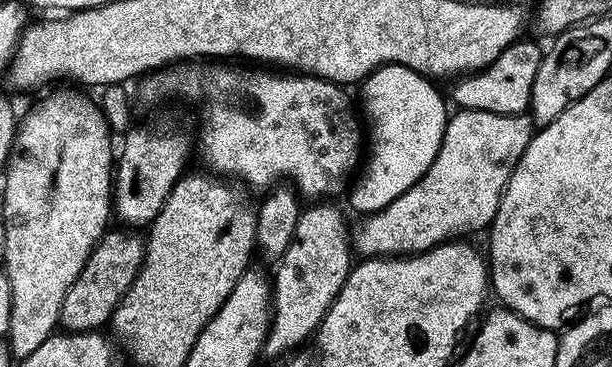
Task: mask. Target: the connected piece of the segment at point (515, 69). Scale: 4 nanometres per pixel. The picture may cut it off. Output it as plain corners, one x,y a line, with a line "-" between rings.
519,41
506,47
500,57
483,71
475,71
459,78
454,87
454,99
459,108
468,111
487,111
501,115
520,115
529,108
532,97
532,81
536,81
536,69
540,69
543,48
534,43

